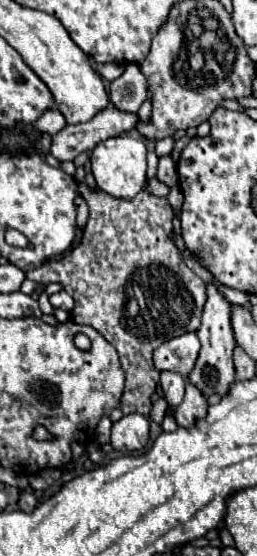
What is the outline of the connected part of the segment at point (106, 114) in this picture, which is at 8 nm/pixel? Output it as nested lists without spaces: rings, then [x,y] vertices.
[[[106,107],[86,123],[66,125],[58,135],[54,135],[50,153],[58,161],[74,161],[82,151],[92,151],[96,143],[132,131],[138,121],[140,119],[136,113],[126,113],[116,107]]]

